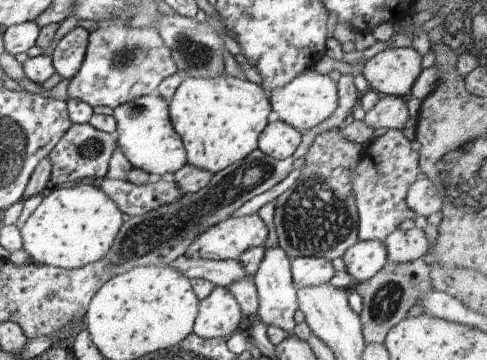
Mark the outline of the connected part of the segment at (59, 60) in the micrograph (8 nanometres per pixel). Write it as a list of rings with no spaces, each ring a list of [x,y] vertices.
[[[76,27],[55,44],[50,58],[61,79],[71,80],[81,69],[88,48],[88,34],[85,28]]]

